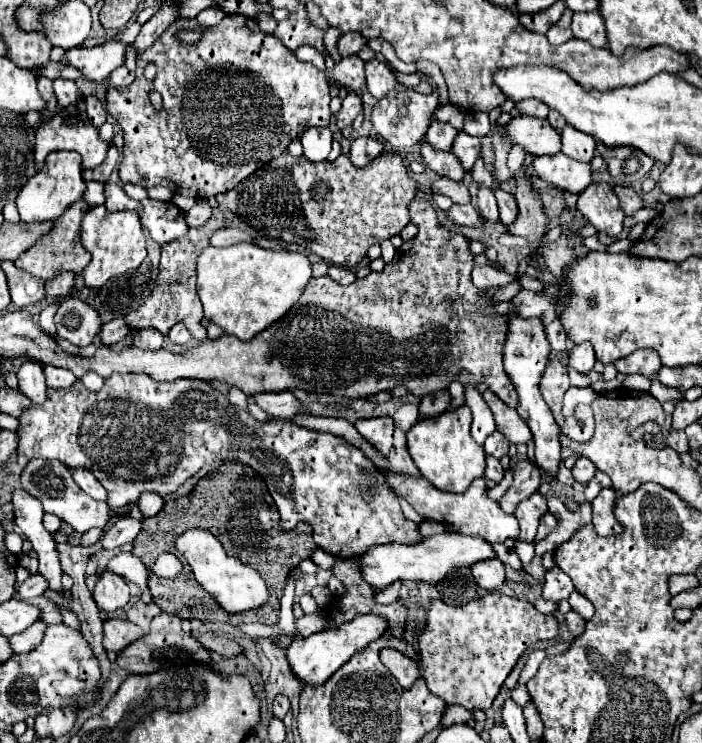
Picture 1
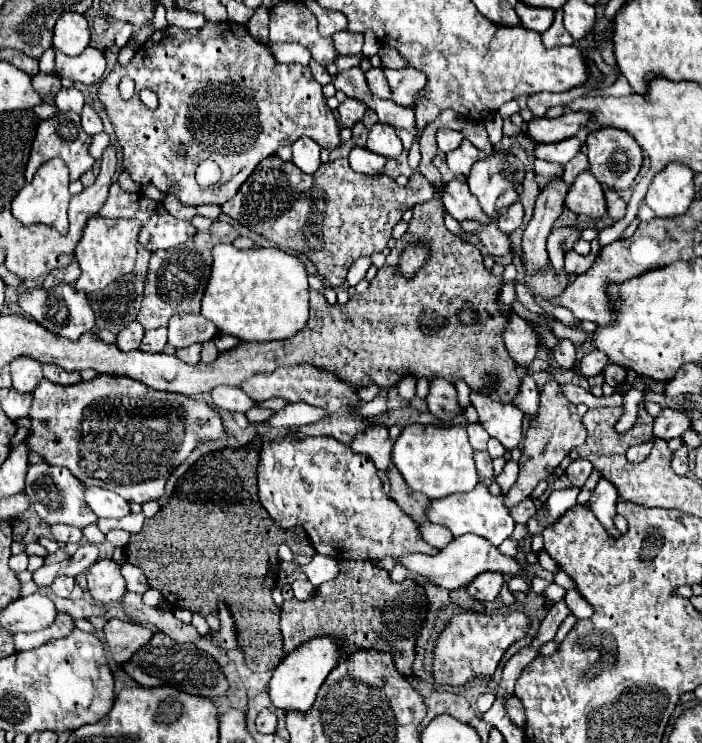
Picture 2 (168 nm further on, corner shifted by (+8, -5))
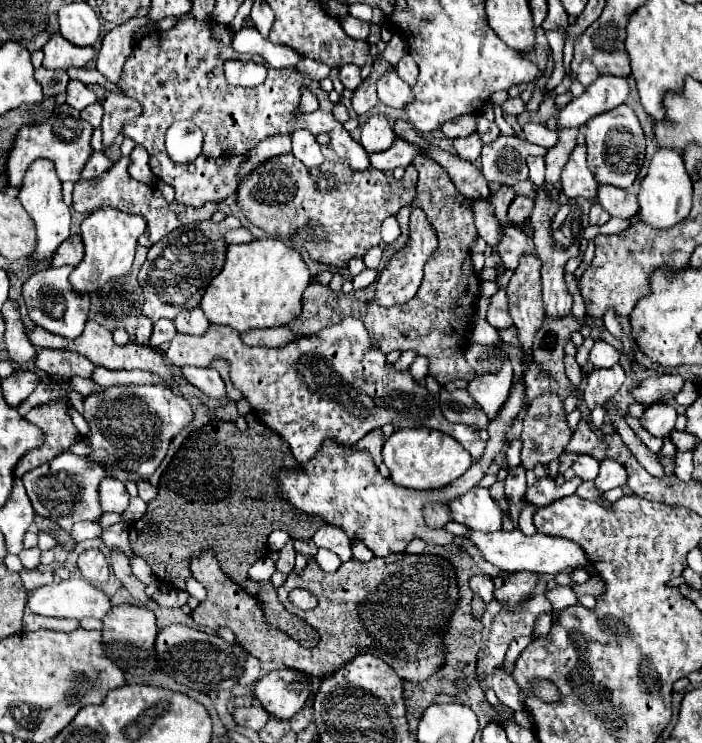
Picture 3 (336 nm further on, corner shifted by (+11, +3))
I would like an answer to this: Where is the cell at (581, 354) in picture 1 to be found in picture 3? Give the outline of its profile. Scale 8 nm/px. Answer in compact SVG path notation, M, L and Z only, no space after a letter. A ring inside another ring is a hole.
M596 341L588 355L588 363L594 367L612 367L614 363L618 363L618 359L620 359L620 353L604 341Z

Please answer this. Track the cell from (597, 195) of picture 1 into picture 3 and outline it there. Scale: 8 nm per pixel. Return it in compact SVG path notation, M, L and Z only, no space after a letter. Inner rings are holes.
M578 145L572 151L570 161L566 163L566 167L562 171L562 191L570 199L584 197L588 201L596 201L598 187L600 185L598 185L594 173L586 165L586 147Z

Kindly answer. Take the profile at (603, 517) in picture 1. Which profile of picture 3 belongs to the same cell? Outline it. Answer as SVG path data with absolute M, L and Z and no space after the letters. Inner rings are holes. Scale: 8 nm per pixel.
M600 461L600 473L596 477L596 487L600 491L610 491L614 487L622 487L626 483L626 469L616 461Z

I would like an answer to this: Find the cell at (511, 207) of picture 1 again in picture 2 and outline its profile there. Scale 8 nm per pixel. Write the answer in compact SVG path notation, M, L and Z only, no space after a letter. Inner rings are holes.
M513 203L511 207L503 209L501 215L499 215L499 221L497 221L497 227L503 231L503 233L513 233L517 227L523 225L523 205L521 203Z

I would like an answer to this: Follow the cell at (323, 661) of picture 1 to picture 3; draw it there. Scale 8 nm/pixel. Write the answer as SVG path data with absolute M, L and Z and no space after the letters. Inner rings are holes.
M280 669L266 673L254 687L254 695L262 703L262 707L280 719L292 719L300 709L304 709L310 687L308 679L298 669Z

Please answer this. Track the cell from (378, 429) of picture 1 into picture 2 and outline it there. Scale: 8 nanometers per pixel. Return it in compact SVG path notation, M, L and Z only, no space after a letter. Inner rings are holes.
M385 425L371 427L367 433L355 437L355 441L351 443L351 449L355 453L369 455L379 471L387 471L391 463L391 447L393 443L391 443L391 437Z

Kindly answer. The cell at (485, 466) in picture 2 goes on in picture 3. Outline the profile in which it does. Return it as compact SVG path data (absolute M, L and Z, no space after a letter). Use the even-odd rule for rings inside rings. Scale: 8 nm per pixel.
M348 317L340 325L332 325L322 329L318 335L292 341L284 347L246 347L240 341L238 331L226 325L210 325L210 329L200 337L190 335L176 335L170 341L170 347L166 349L166 357L172 365L184 367L208 367L214 357L222 357L230 363L230 379L232 383L244 393L244 397L252 403L254 413L258 419L262 419L272 431L276 431L292 449L296 461L304 463L312 459L312 455L318 451L320 443L328 437L336 439L344 447L353 447L366 433L370 433L376 427L382 427L386 423L392 423L396 429L400 427L430 427L448 433L456 441L460 441L466 451L470 451L472 459L478 461L484 453L486 443L480 439L478 433L474 433L472 427L450 423L444 419L438 399L428 393L428 389L414 381L408 371L394 371L390 365L384 363L384 353L380 353L376 347L370 345L366 327L354 319Z

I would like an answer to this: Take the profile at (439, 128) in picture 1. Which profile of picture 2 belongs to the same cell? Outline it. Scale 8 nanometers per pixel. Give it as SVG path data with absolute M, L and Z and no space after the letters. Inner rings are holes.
M439 129L437 131L437 145L443 153L449 153L455 147L459 147L461 141L463 141L463 135L459 131L453 131L453 129Z

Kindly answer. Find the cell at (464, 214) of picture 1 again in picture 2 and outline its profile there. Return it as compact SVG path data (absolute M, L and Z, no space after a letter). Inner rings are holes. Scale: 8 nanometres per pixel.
M463 221L461 227L467 231L467 235L475 235L491 255L509 255L513 253L511 249L511 241L509 241L509 235L499 231L499 227L495 223L487 223L487 225L481 225L477 221Z

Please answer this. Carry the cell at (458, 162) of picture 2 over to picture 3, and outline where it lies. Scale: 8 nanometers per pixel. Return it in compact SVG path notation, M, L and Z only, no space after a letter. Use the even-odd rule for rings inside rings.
M476 133L468 135L468 137L460 137L460 139L454 139L454 149L456 149L456 155L464 161L478 161L480 157L480 149L482 149L482 141Z

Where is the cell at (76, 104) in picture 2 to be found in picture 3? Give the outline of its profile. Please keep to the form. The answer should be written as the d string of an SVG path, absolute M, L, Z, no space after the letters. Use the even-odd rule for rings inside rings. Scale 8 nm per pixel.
M70 81L68 83L68 89L66 89L66 103L74 109L82 109L82 107L88 107L96 101L96 95L90 87L86 87L84 83L80 81Z

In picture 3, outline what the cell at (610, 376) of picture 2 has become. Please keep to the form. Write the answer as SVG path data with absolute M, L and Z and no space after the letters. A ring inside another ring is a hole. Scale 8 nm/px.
M614 365L610 369L594 369L588 377L588 385L584 391L584 401L588 409L594 409L598 403L606 403L616 395L620 385L624 383L624 369L622 365Z

